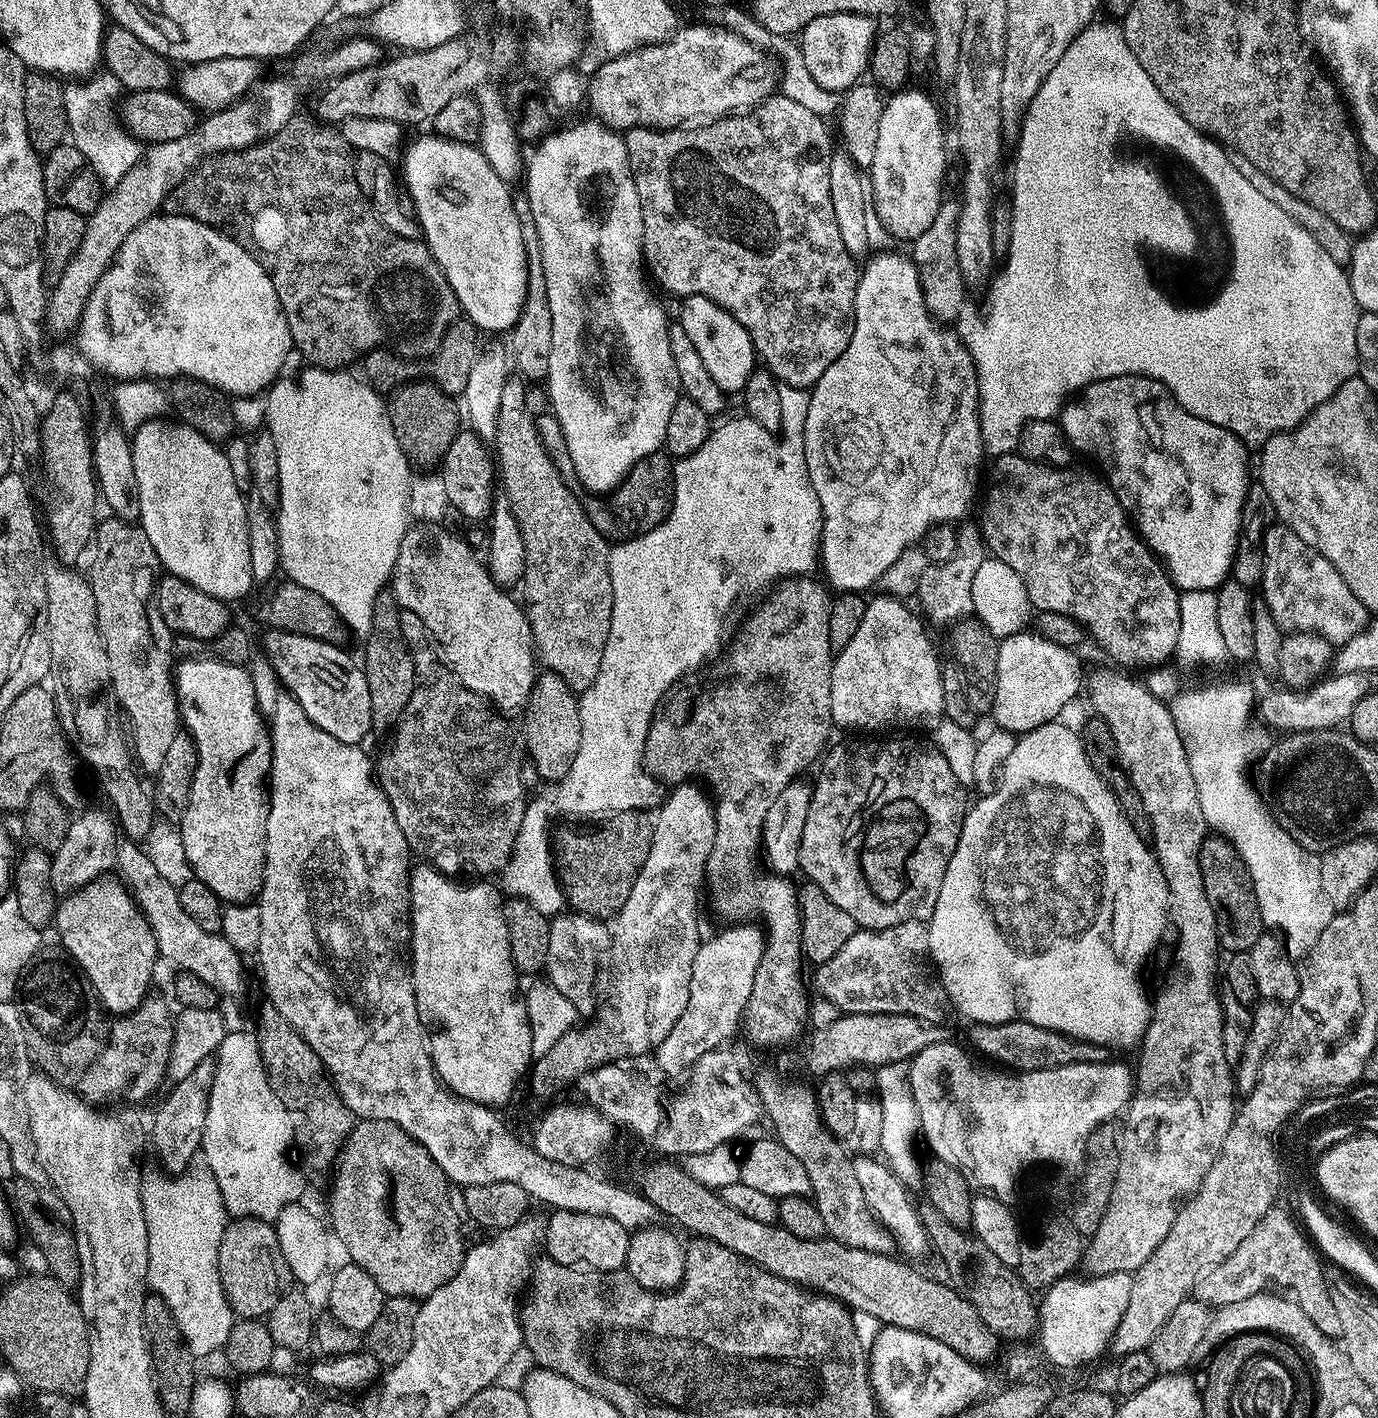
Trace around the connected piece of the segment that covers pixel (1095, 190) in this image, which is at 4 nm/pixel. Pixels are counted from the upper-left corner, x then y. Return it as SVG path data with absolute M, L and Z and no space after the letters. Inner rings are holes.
M1092 22L1080 31L1062 58L1058 58L1054 70L1046 74L1042 86L1038 86L1038 94L1034 94L1028 103L1024 122L1020 125L1020 135L1014 144L1016 165L1012 168L1010 190L1013 228L1010 230L1009 250L1002 260L1004 269L993 280L991 277L987 281L988 293L984 296L980 312L965 310L958 321L960 341L966 346L972 365L976 367L983 451L992 458L1015 453L1019 434L1025 424L1032 420L1052 420L1069 397L1099 380L1119 376L1145 376L1157 380L1180 405L1194 414L1194 418L1202 418L1206 422L1214 422L1214 426L1225 428L1245 446L1260 446L1276 432L1295 428L1313 408L1328 400L1354 376L1354 304L1341 281L1339 284L1335 274L1328 272L1329 261L1322 258L1316 239L1288 214L1282 214L1274 202L1258 194L1258 190L1254 190L1254 186L1250 186L1250 182L1246 182L1246 178L1234 170L1231 155L1217 141L1186 122L1183 114L1169 100L1162 98L1158 86L1150 82L1150 74L1142 70L1142 62L1134 58L1124 37L1123 27L1116 22L1108 23L1112 24ZM1196 220L1226 220L1232 242L1228 242L1226 272L1218 292L1214 294L1214 302L1204 310L1182 312L1170 306L1160 294L1156 294L1156 290L1148 288L1148 276L1142 260L1138 260L1136 244L1146 242L1148 246L1152 244L1154 248L1168 252L1190 250L1194 246L1194 230L1200 226Z

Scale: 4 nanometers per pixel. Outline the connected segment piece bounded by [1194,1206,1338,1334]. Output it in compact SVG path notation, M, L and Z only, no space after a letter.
M1280 1206L1273 1207L1272 1211L1261 1218L1258 1226L1254 1226L1250 1234L1246 1234L1242 1246L1238 1246L1238 1250L1234 1250L1230 1258L1200 1273L1194 1289L1195 1299L1215 1310L1230 1306L1231 1303L1242 1302L1252 1295L1267 1293L1270 1288L1268 1284L1273 1284L1273 1289L1279 1290L1296 1304L1298 1296L1294 1297L1294 1294L1287 1290L1288 1286L1292 1286L1302 1292L1302 1304L1296 1304L1298 1310L1302 1310L1302 1314L1306 1314L1306 1318L1310 1318L1310 1322L1314 1322L1318 1330L1335 1333L1338 1328L1334 1319L1336 1306L1332 1302L1330 1288L1324 1285L1324 1274L1320 1270L1321 1257L1310 1243L1309 1237L1302 1231L1301 1225L1293 1220L1280 1209Z

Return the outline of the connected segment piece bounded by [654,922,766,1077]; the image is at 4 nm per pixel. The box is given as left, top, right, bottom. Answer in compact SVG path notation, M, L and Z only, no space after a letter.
M736 922L725 932L703 941L694 958L694 966L690 974L690 999L686 1002L686 1010L682 1010L682 1018L674 1022L674 1030L662 1038L662 1042L654 1049L656 1064L668 1076L683 1077L697 1060L701 1060L707 1052L715 1052L717 1048L727 1045L732 1035L737 1035L744 1019L746 1002L750 1002L750 990L754 990L754 978L758 966L764 957L766 932L756 922Z

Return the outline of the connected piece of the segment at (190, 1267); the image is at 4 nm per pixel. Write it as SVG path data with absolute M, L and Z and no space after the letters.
M187 1170L171 1178L159 1176L152 1172L140 1182L140 1198L146 1220L146 1238L148 1239L148 1278L147 1287L170 1306L170 1314L192 1351L193 1357L208 1356L211 1352L219 1353L230 1337L234 1323L232 1307L224 1297L221 1282L218 1278L218 1246L222 1234L230 1219L226 1206L222 1202L222 1190L211 1172Z

